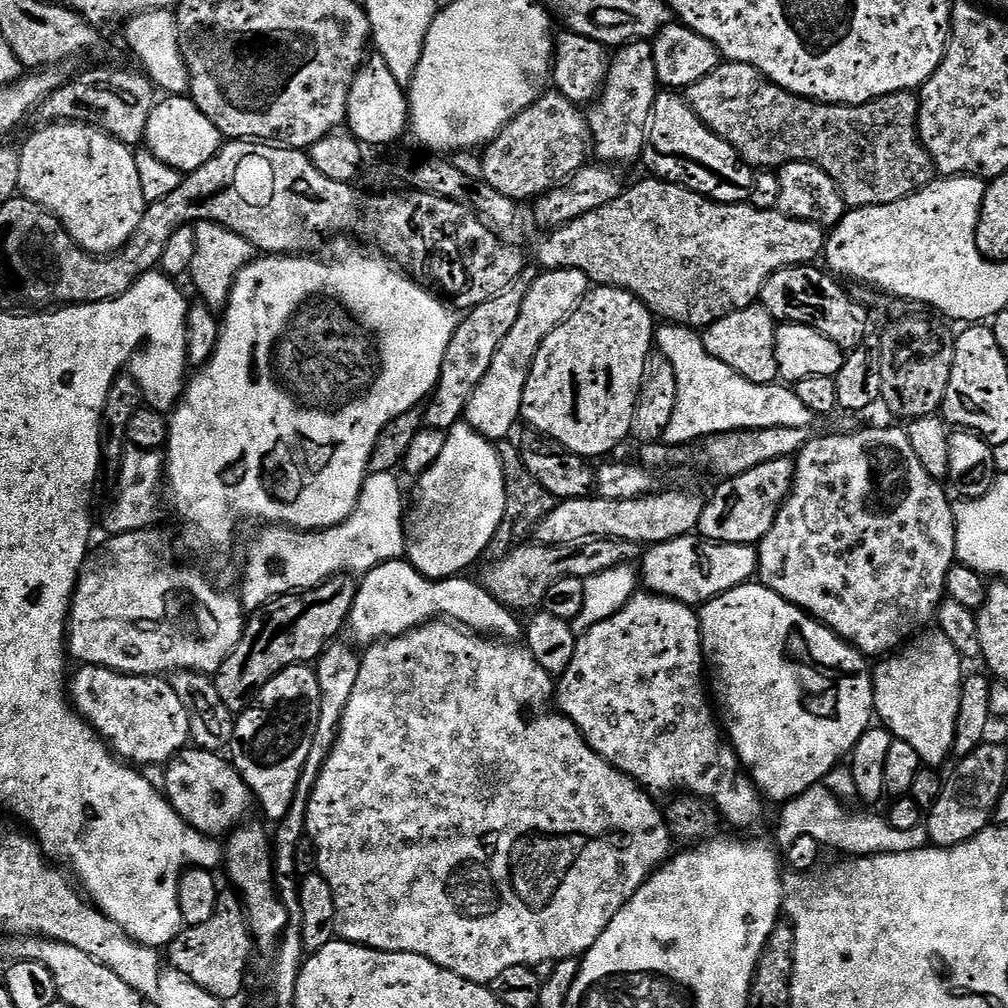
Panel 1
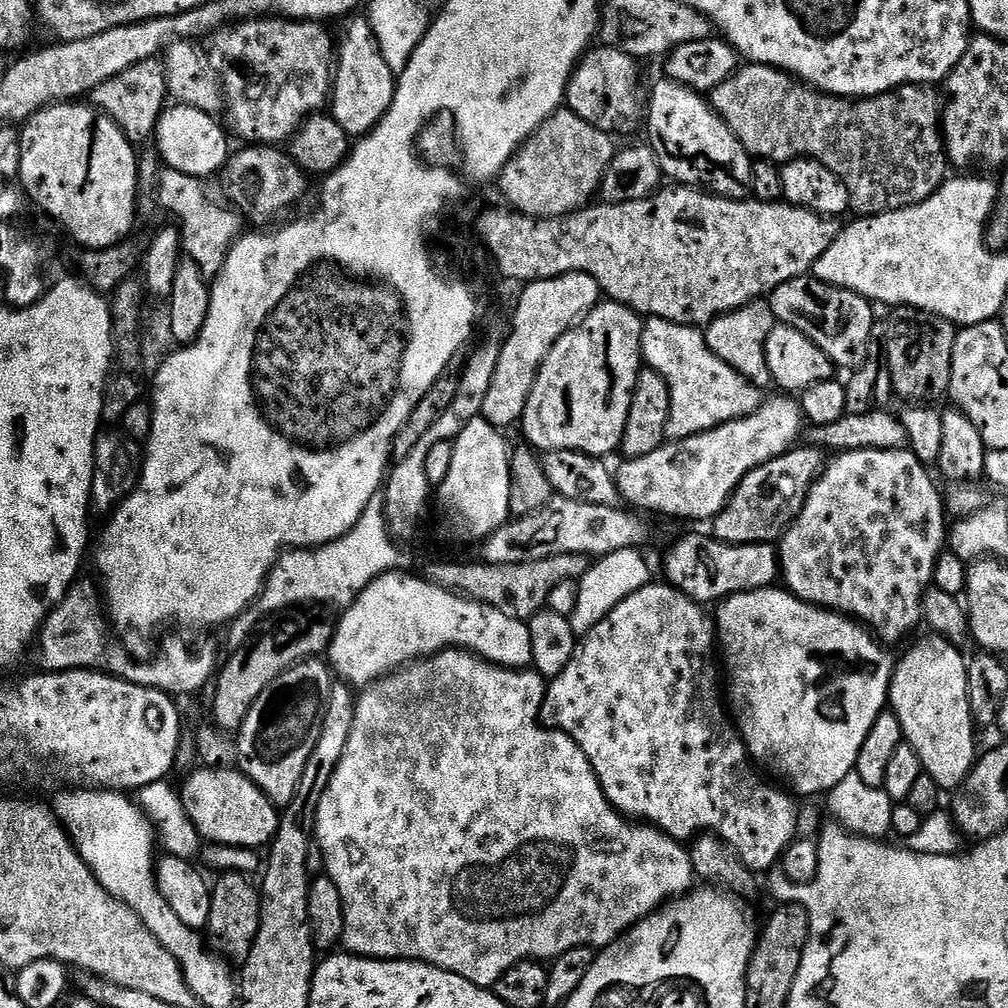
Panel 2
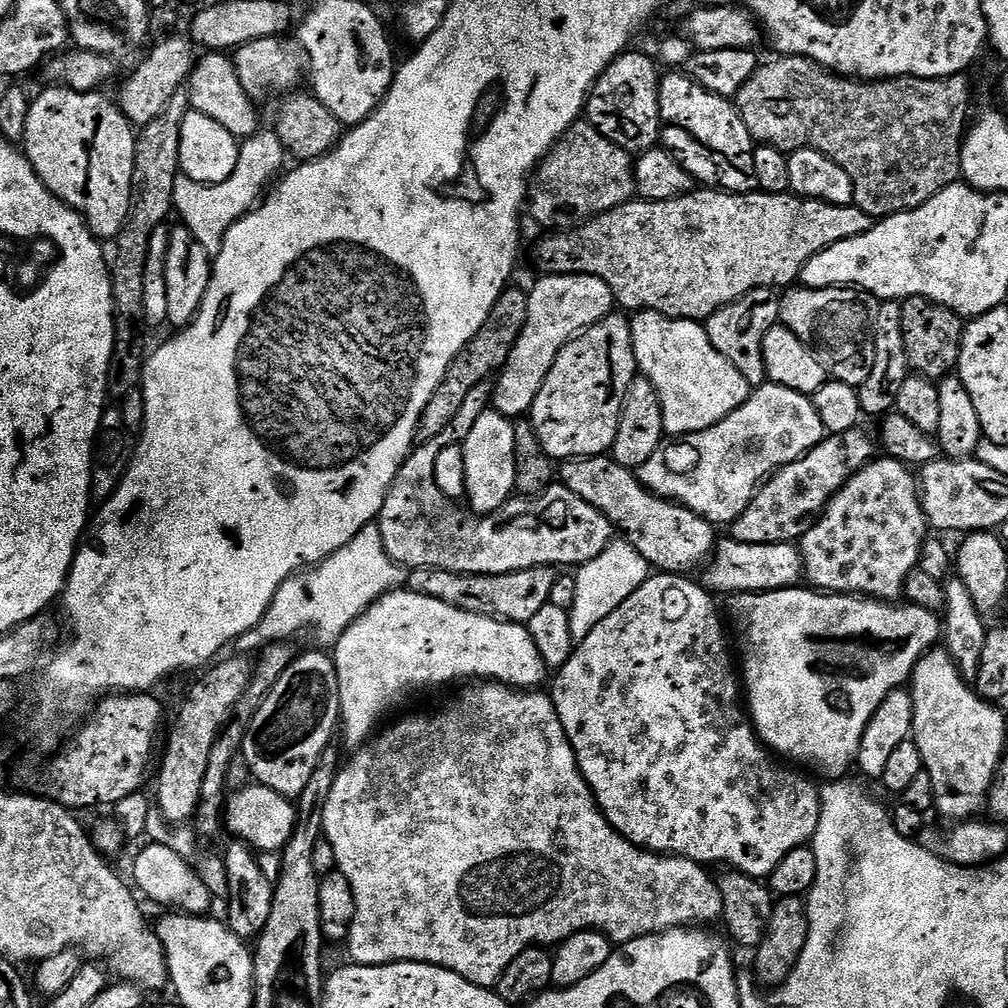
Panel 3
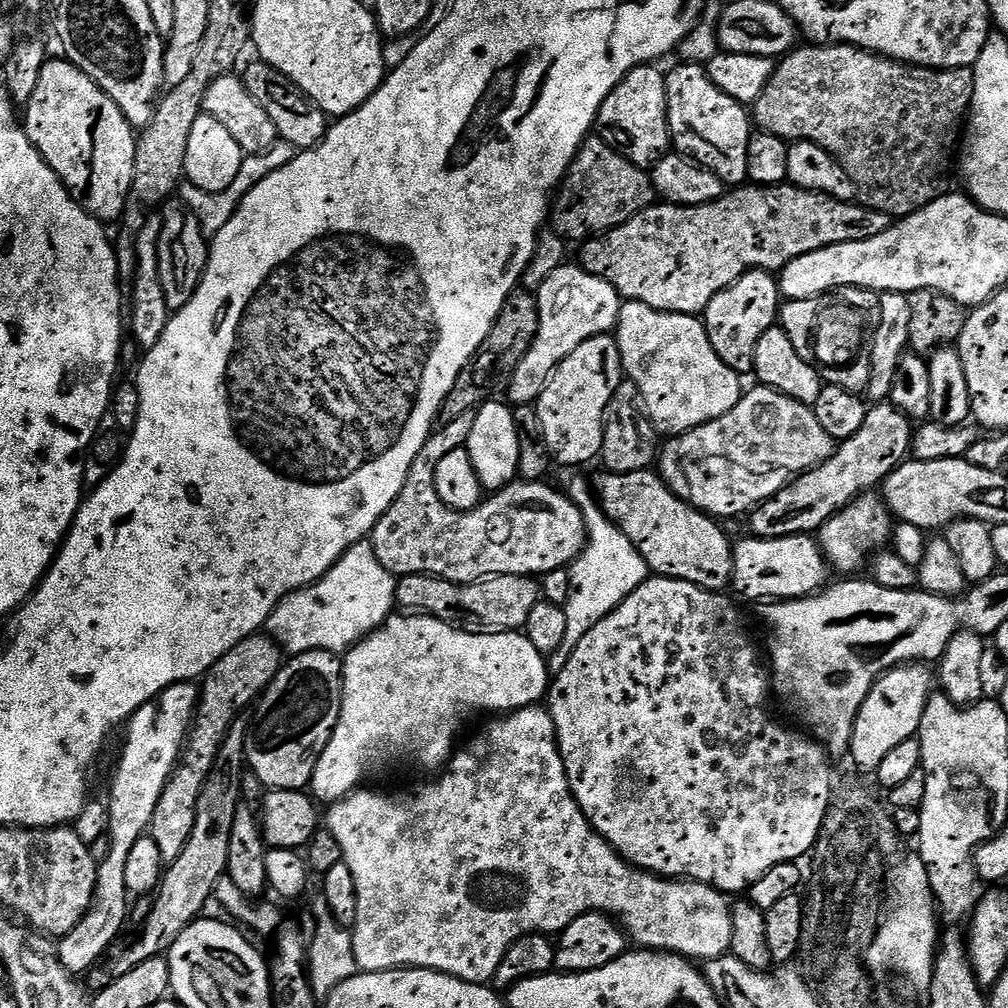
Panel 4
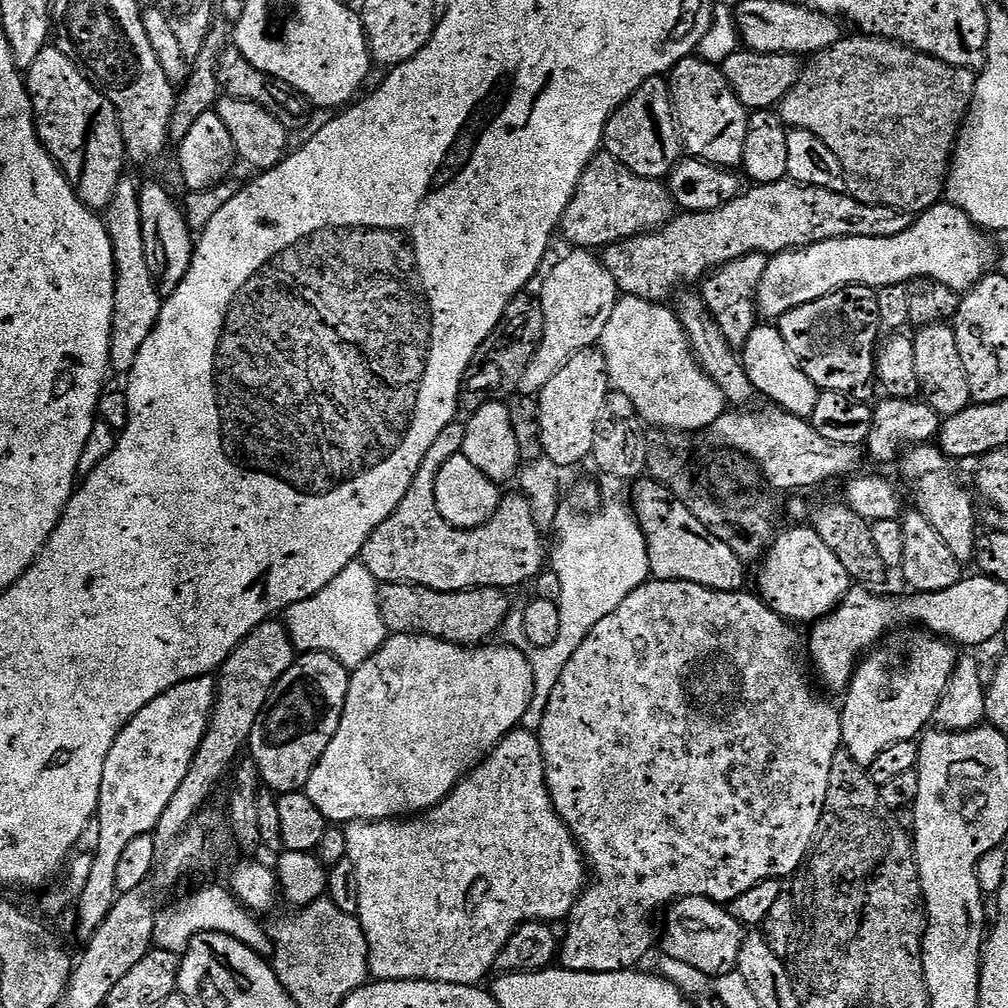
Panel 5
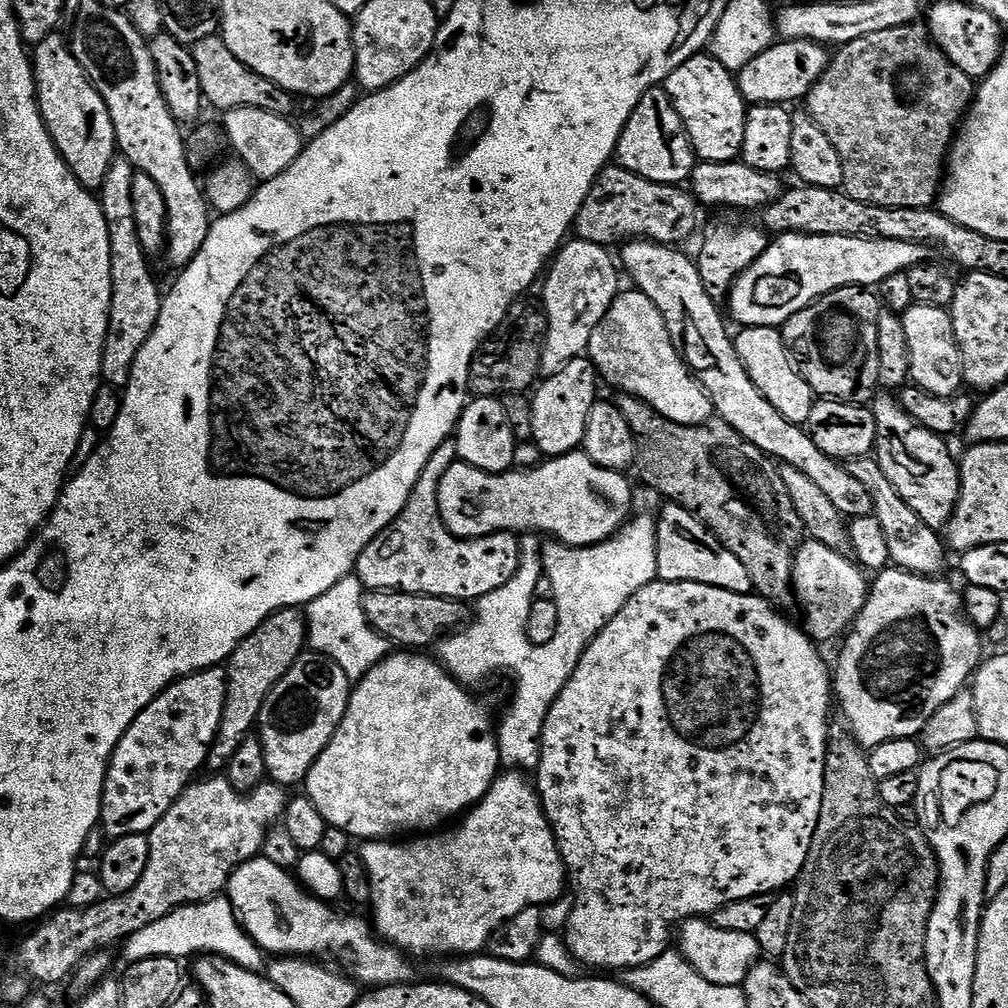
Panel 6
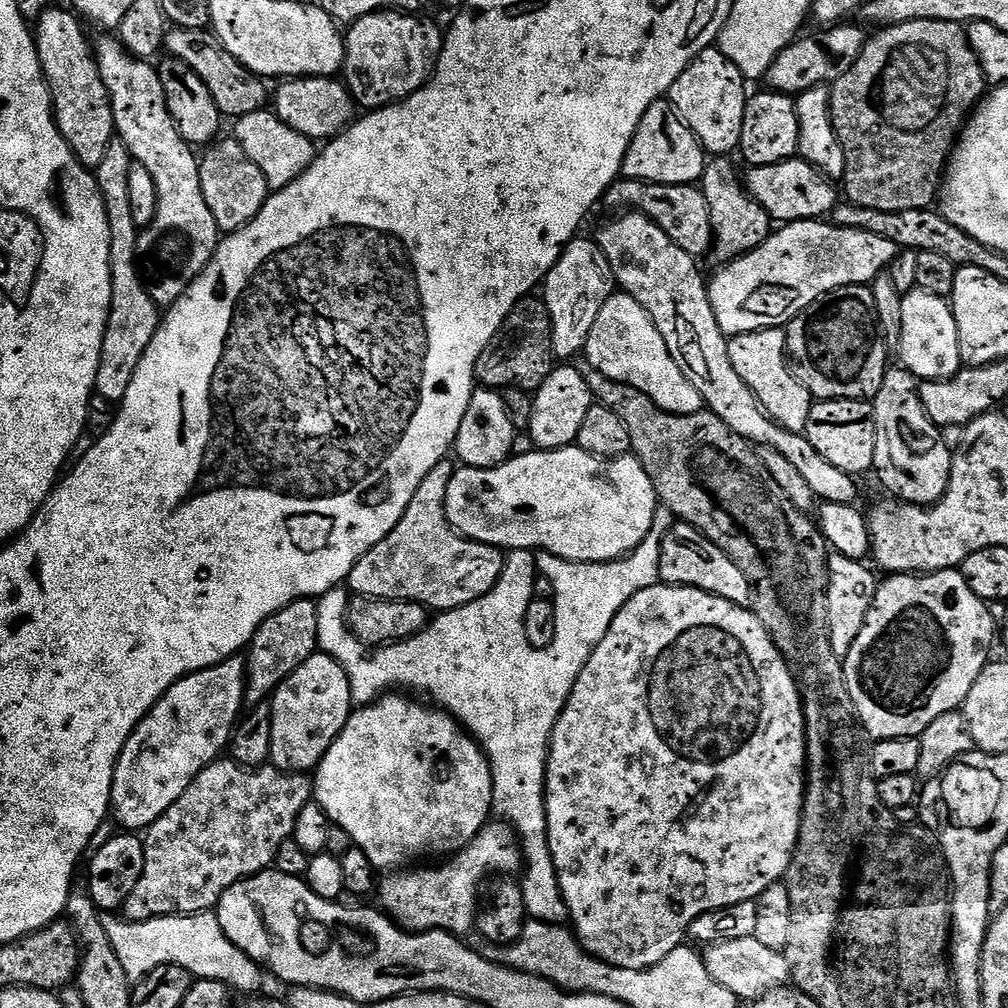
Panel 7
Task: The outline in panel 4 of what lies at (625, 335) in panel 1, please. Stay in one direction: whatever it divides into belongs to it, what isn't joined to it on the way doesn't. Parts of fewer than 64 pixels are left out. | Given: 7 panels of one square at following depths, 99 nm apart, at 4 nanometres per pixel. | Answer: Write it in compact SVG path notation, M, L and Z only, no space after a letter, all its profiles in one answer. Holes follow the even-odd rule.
M612 334L582 342L574 354L557 366L534 405L542 422L546 446L557 465L588 464L599 457L600 447L604 445L604 417L623 379L622 354Z

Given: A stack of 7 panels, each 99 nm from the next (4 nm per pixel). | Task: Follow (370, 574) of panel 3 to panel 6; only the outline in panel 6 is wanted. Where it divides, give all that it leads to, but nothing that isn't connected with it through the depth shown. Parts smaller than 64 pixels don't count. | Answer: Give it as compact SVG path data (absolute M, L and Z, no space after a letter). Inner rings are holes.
M355 574L342 578L326 594L314 598L306 606L308 621L307 647L338 662L346 670L349 681L359 682L390 655L387 636L378 635L370 626L364 609L365 587ZM389 648L389 649L388 649Z

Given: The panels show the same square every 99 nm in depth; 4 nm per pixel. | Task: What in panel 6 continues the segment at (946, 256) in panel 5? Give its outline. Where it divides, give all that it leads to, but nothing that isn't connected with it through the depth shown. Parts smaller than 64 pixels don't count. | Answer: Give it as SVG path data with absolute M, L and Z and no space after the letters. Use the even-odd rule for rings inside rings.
M804 232L777 235L768 249L736 279L730 293L732 316L746 328L780 328L798 310L839 288L878 286L886 278L907 272L929 259L929 249L914 242L863 240L861 236L808 236Z

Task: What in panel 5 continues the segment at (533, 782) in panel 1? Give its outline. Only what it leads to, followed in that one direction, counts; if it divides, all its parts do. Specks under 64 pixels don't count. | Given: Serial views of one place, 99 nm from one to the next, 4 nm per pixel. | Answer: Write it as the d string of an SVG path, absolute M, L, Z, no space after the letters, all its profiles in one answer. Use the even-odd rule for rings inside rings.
M517 730L487 756L473 772L457 784L455 790L440 804L411 818L395 820L358 820L344 828L348 860L358 870L358 917L369 946L368 970L376 980L429 980L443 984L481 983L480 979L493 971L502 946L524 924L532 920L545 922L563 921L571 916L576 899L586 887L586 861L579 844L572 836L566 822L556 813L556 806L548 793L544 754L540 749L540 737L532 730ZM687 896L667 909L668 925L664 928L667 959L686 962L707 976L727 976L736 972L738 950L746 932L728 912L727 907L704 896Z

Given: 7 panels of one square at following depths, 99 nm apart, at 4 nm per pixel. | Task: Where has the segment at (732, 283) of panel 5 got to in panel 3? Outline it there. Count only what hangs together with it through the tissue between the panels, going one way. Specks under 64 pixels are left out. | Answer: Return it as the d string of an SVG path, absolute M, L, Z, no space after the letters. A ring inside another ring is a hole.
M755 288L747 292L741 300L718 309L706 321L708 337L714 350L718 350L722 358L726 358L736 367L738 374L746 378L749 386L759 386L768 380L764 361L764 339L780 319L780 297L781 293L776 288Z

